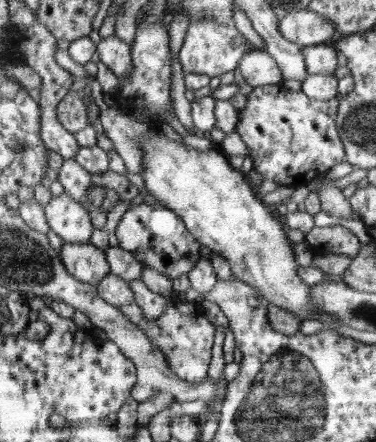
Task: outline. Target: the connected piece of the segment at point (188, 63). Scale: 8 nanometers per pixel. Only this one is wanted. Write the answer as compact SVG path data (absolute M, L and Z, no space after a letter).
M199 20L188 25L184 41L179 50L179 63L185 74L201 74L220 77L233 71L246 53L249 42L234 25L223 25L215 20Z

